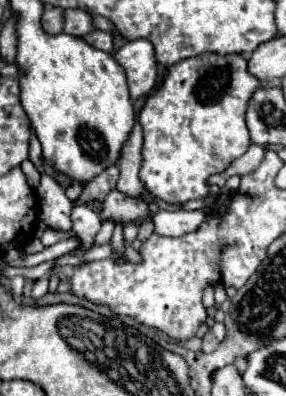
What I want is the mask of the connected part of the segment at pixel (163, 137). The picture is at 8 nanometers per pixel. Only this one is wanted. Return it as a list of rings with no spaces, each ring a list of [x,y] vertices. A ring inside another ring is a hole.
[[[205,54],[181,60],[179,64],[171,66],[163,76],[161,86],[145,98],[145,106],[137,118],[143,128],[143,166],[139,176],[147,190],[155,198],[171,204],[185,204],[195,198],[207,198],[209,176],[225,172],[229,164],[245,154],[251,144],[249,130],[245,126],[245,108],[249,96],[253,96],[259,86],[261,82],[247,72],[247,60],[241,54]]]

